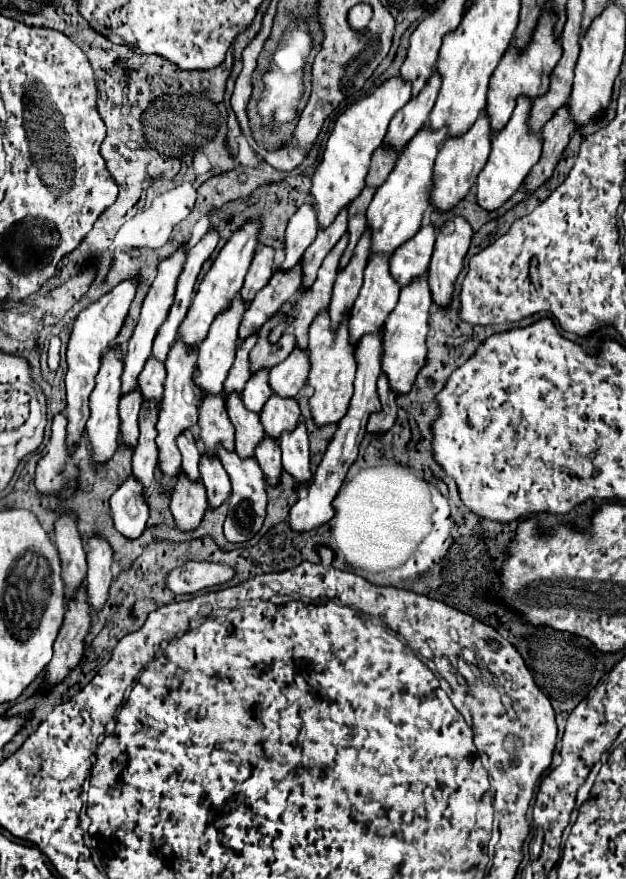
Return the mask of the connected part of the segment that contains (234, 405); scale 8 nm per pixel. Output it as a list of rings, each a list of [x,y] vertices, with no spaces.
[[[240,393],[230,395],[230,399],[226,399],[226,409],[228,409],[228,415],[230,415],[234,427],[236,427],[236,451],[238,451],[238,455],[252,457],[254,447],[264,437],[260,415],[254,415],[252,411],[246,411],[246,407],[242,407]]]

